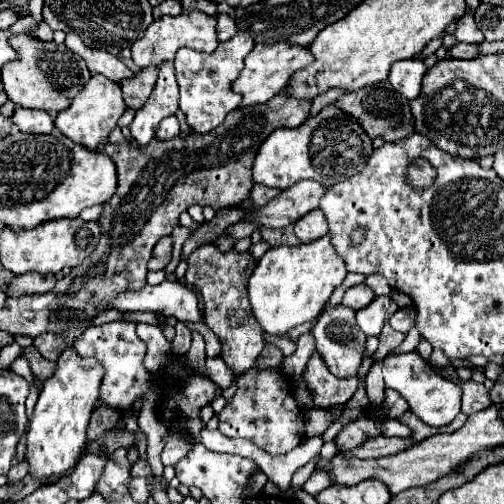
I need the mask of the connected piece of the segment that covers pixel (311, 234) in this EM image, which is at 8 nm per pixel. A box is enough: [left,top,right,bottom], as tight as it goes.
[295,208,327,244]

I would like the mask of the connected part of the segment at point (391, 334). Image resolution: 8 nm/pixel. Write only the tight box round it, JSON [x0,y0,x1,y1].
[373,324,405,362]

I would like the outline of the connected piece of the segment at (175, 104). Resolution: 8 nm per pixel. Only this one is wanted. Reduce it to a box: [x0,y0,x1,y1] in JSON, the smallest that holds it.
[129,62,179,144]

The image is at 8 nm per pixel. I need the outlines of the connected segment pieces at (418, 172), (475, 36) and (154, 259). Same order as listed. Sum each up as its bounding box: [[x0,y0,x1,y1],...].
[[407,158,435,188],[453,14,483,44],[149,236,171,270]]

